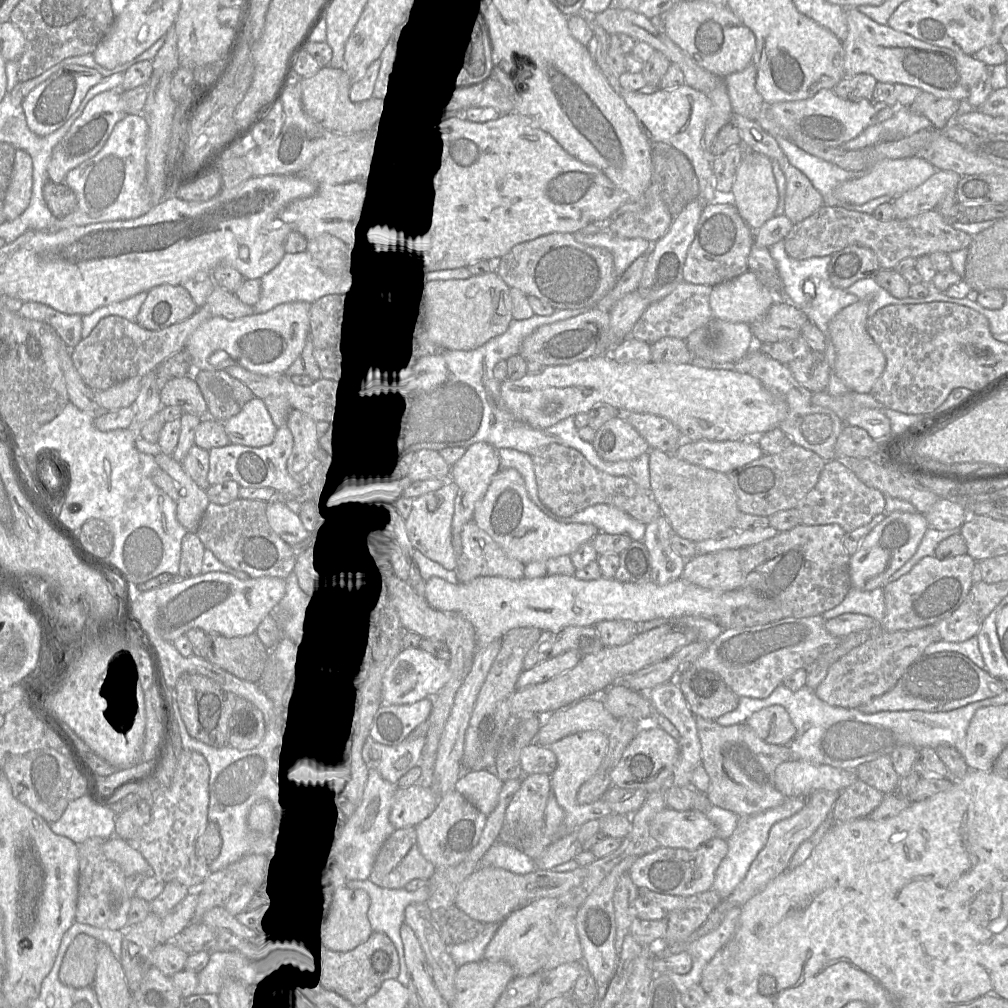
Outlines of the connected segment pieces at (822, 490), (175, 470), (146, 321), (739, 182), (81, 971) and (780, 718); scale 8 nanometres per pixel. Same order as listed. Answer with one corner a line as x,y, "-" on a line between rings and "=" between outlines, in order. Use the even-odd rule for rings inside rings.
833,459
826,461
816,485
799,501
796,508
801,515
801,524
809,526
837,524
845,532
851,532
867,525
877,514
883,513
885,500
885,495
866,486
855,475
846,466
846,461
=
170,455
154,456
158,466
181,486
177,501
176,518
188,532
197,531
202,516
210,503
206,490
201,489
=
162,284
147,292
136,323
148,330
163,330
188,319
198,309
183,286
=
761,153
744,154
736,170
729,200
735,205
740,217
753,231
759,229
774,216
778,203
778,191
772,170
772,160
=
80,933
67,948
59,969
59,980
66,986
93,986
97,969
99,941
=
778,705
755,712
745,724
768,744
789,745
796,735
787,711

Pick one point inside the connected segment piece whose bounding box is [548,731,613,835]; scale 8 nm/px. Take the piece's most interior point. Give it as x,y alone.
579,756

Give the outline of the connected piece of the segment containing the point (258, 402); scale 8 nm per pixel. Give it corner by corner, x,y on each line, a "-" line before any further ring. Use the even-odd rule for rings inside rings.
254,397
241,411
223,422
231,443
262,447
273,442
278,427
263,399

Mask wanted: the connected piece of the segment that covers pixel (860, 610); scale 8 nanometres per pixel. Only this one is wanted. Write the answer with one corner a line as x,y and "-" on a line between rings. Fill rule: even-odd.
851,587
839,605
824,612
821,616
824,620
830,620
845,613
867,615
880,624
885,616
883,588
863,591

